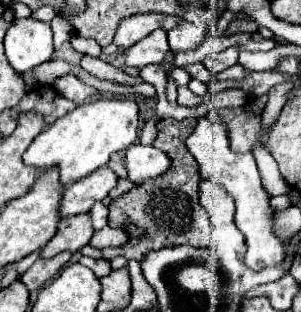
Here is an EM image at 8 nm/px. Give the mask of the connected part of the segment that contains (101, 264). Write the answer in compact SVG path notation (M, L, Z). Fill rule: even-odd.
M82 257L82 259L80 259L80 263L82 263L82 265L86 265L88 269L92 269L92 271L94 271L94 275L96 275L98 279L106 277L106 275L112 271L112 267L110 267L110 263L108 263L106 259L90 259L90 257Z

